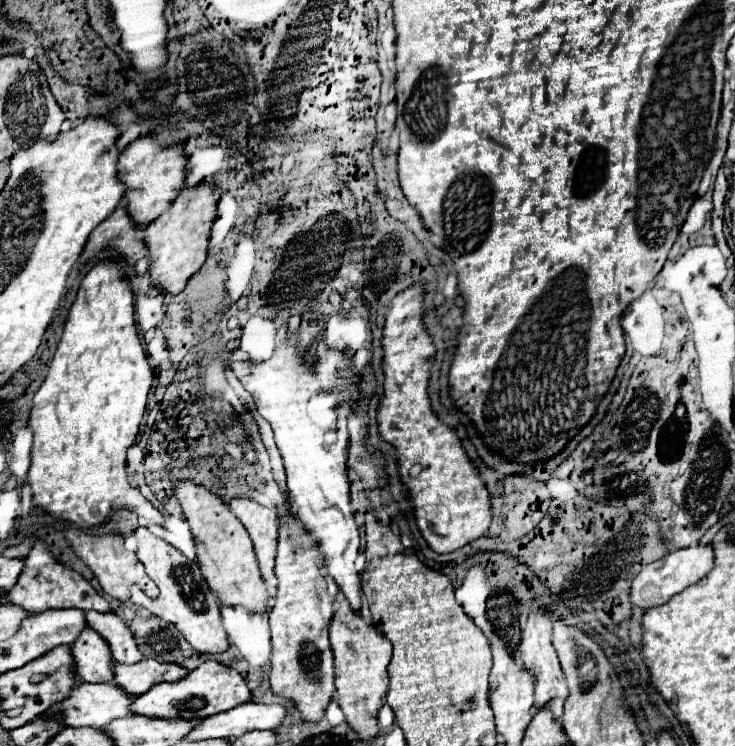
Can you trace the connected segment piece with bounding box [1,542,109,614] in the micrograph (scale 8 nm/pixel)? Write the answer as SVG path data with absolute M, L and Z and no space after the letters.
M35 542L29 558L25 560L25 566L21 570L21 576L17 584L1 598L1 604L13 604L21 606L23 610L35 614L45 612L51 608L79 608L79 610L97 610L97 612L109 612L109 602L95 592L95 588L75 570L65 568L61 562L53 560L47 546L43 542Z

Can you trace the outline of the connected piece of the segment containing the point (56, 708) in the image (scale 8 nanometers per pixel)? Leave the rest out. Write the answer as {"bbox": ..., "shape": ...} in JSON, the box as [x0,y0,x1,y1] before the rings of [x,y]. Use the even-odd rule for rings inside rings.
{"bbox":[43,682,133,728],"shape":[[[77,682],[77,688],[61,700],[61,704],[53,704],[49,712],[43,712],[43,718],[55,718],[63,720],[63,726],[67,728],[103,728],[115,718],[129,716],[129,706],[133,702],[133,696],[127,696],[121,688],[115,684],[87,684],[87,682]]]}

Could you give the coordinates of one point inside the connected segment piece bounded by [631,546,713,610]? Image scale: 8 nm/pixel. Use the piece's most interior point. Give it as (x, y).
(653, 586)

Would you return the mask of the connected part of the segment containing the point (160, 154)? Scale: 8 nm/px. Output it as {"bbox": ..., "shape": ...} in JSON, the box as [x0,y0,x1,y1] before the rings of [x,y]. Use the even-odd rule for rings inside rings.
{"bbox":[117,136,187,228],"shape":[[[149,136],[137,138],[133,144],[129,144],[121,152],[117,172],[119,172],[119,180],[125,184],[125,194],[123,194],[123,198],[127,200],[125,208],[137,228],[151,224],[157,216],[161,216],[173,204],[173,200],[183,190],[185,164],[187,164],[187,158],[183,156],[181,144],[159,148],[157,142]]]}

